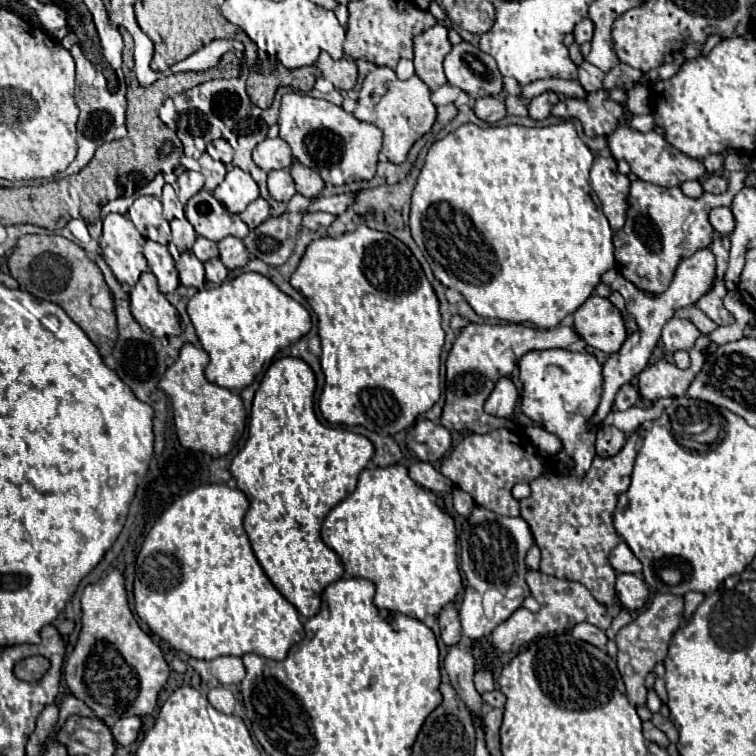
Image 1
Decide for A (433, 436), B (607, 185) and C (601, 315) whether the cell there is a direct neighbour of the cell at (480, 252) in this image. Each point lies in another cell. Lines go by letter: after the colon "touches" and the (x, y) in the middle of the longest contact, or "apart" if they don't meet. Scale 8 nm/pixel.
A: apart
B: touches (595, 197)
C: touches (582, 304)

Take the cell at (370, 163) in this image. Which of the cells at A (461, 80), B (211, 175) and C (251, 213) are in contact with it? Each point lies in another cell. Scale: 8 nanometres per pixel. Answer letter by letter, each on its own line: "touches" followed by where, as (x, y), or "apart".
A: apart
B: apart
C: apart

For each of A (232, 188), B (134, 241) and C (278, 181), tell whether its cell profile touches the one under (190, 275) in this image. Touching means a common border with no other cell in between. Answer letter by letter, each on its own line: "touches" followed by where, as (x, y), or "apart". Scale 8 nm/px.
A: apart
B: apart
C: apart

